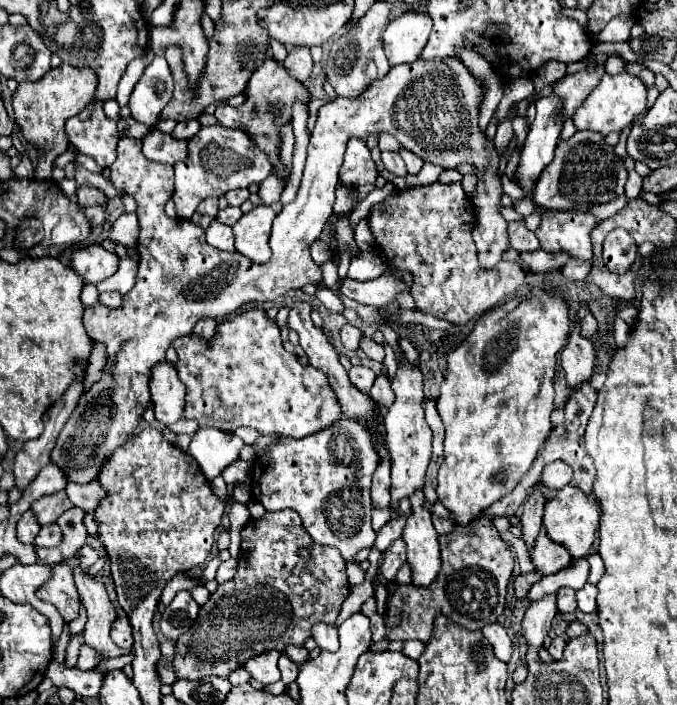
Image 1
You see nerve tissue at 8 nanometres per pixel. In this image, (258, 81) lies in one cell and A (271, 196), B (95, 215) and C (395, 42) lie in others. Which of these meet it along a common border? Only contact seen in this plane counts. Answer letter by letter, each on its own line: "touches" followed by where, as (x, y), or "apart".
A: touches (278, 175)
B: apart
C: apart

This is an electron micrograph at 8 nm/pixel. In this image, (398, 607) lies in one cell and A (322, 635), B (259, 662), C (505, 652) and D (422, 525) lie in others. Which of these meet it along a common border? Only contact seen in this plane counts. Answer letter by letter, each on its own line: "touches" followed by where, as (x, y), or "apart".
A: apart
B: apart
C: touches (488, 624)
D: touches (439, 570)

